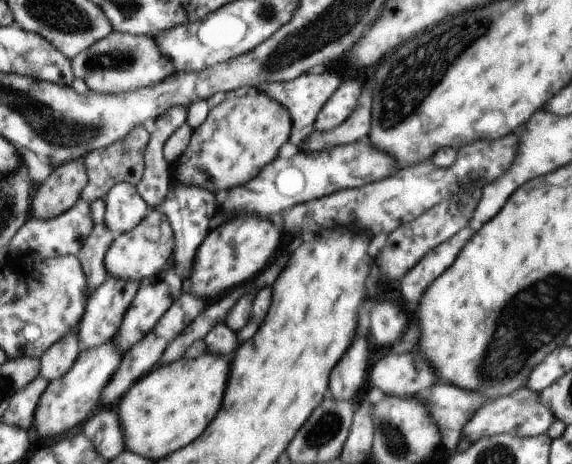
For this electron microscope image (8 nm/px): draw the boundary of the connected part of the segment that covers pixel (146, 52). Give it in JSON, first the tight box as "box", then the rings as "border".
{"box":[72,31,177,94],"border":[[[113,31],[72,58],[75,78],[83,80],[88,89],[98,93],[121,94],[160,83],[177,71],[151,35],[132,35]]]}

